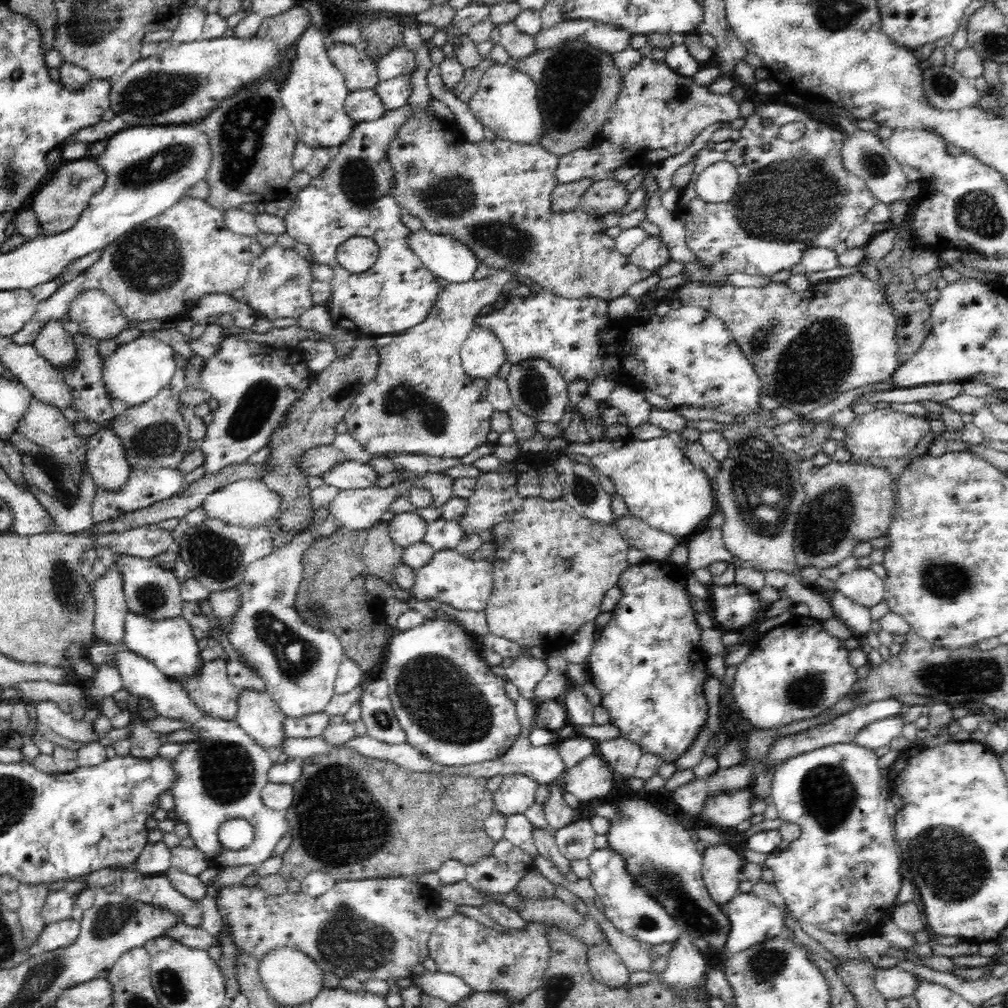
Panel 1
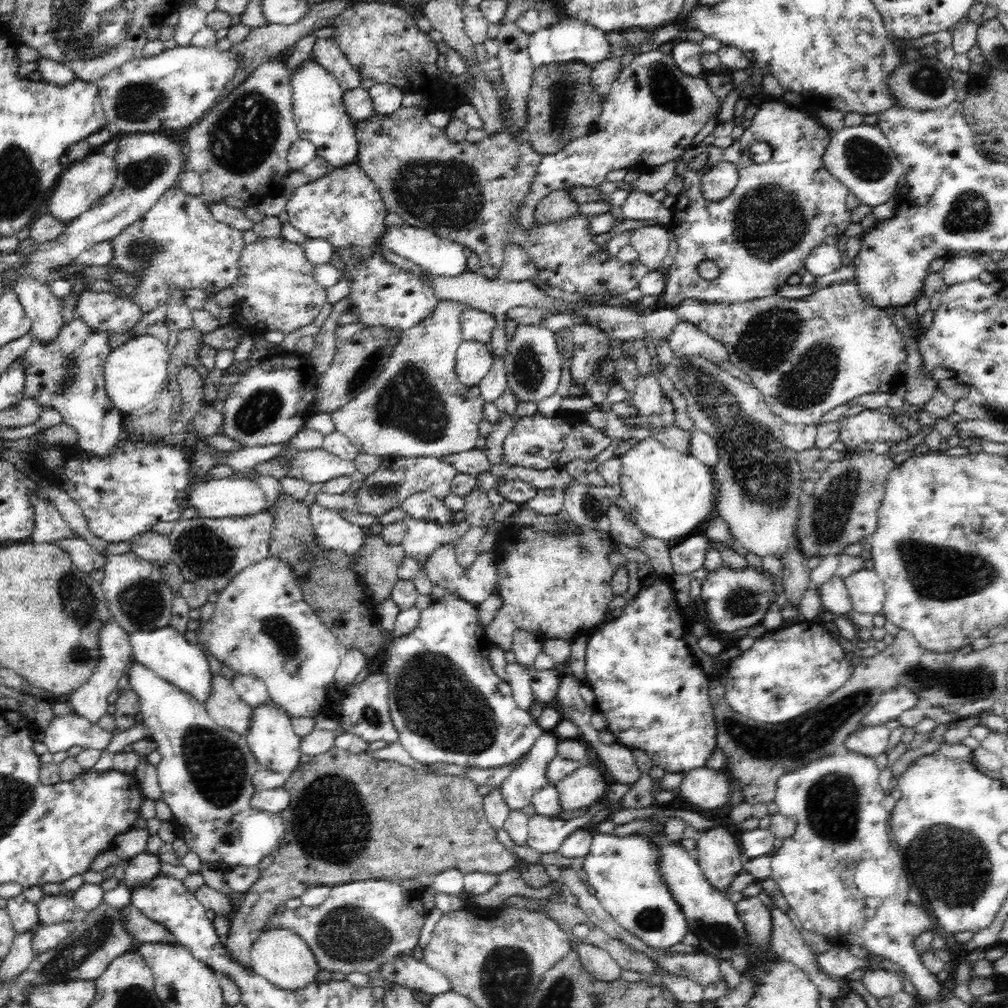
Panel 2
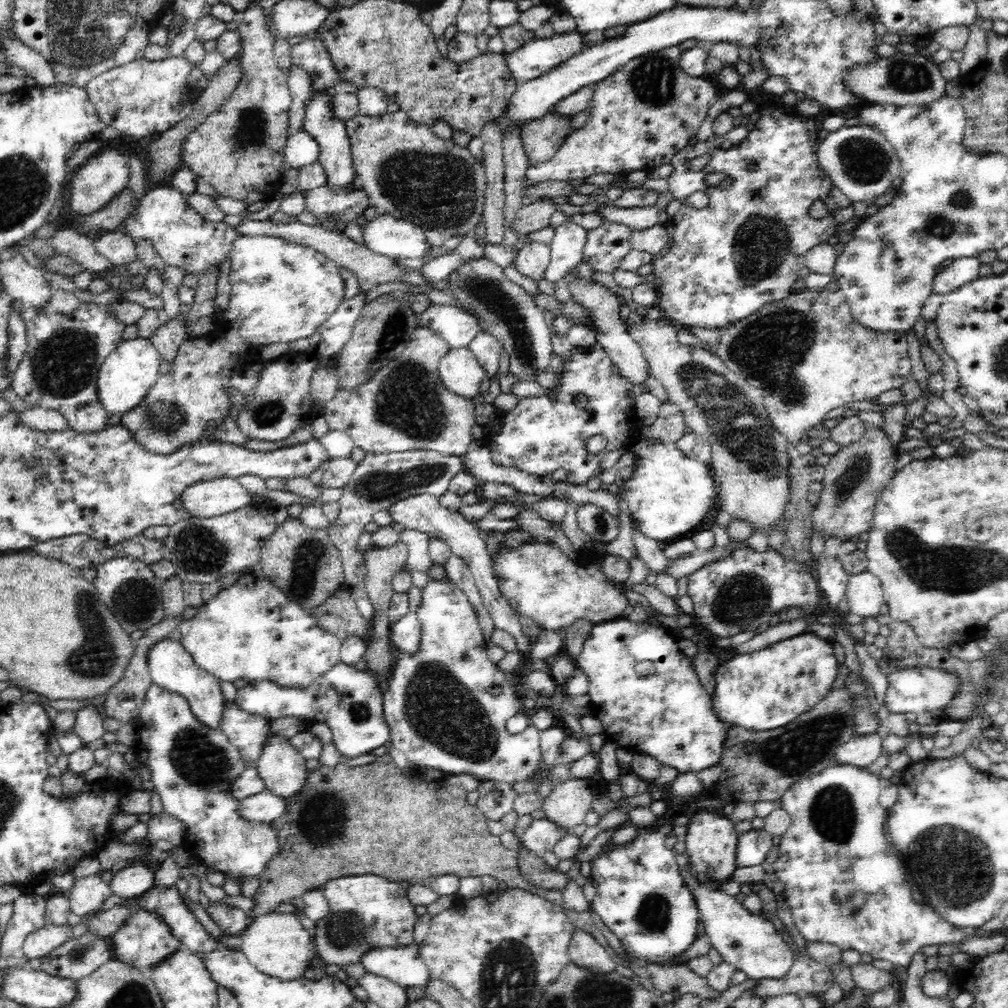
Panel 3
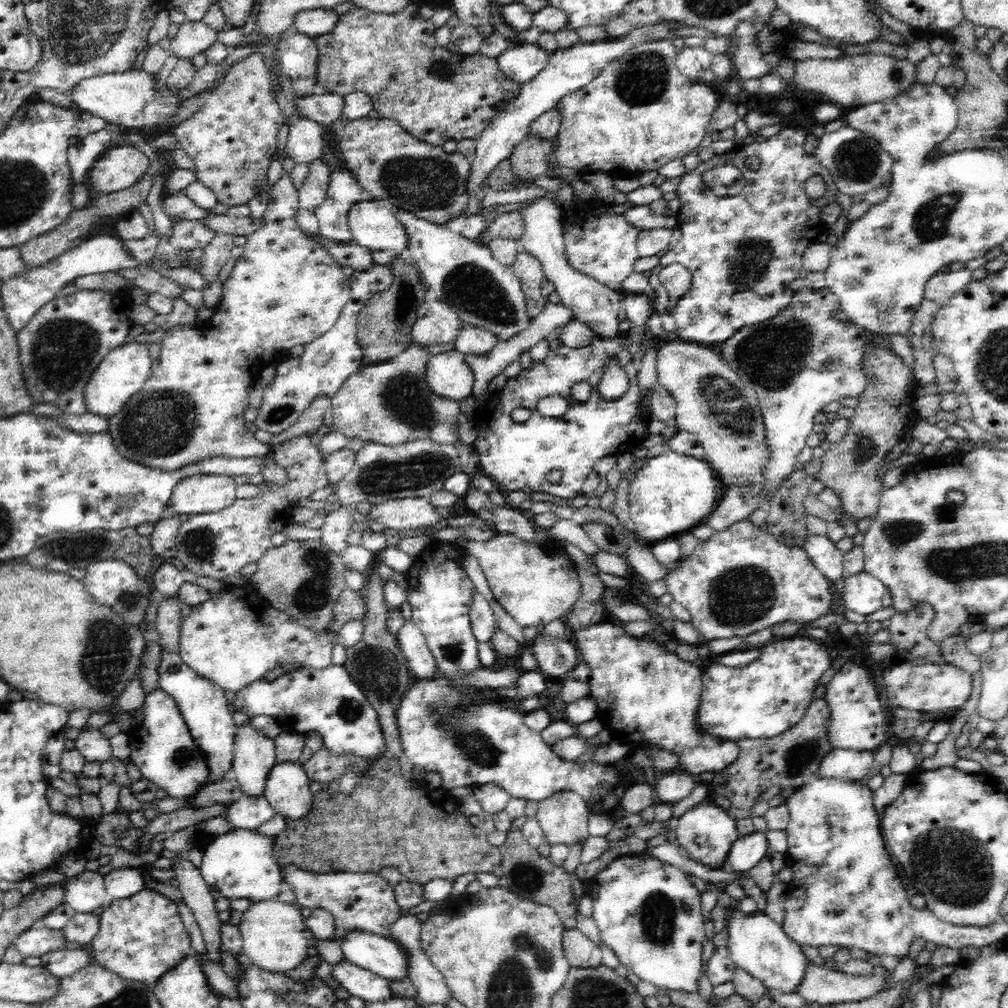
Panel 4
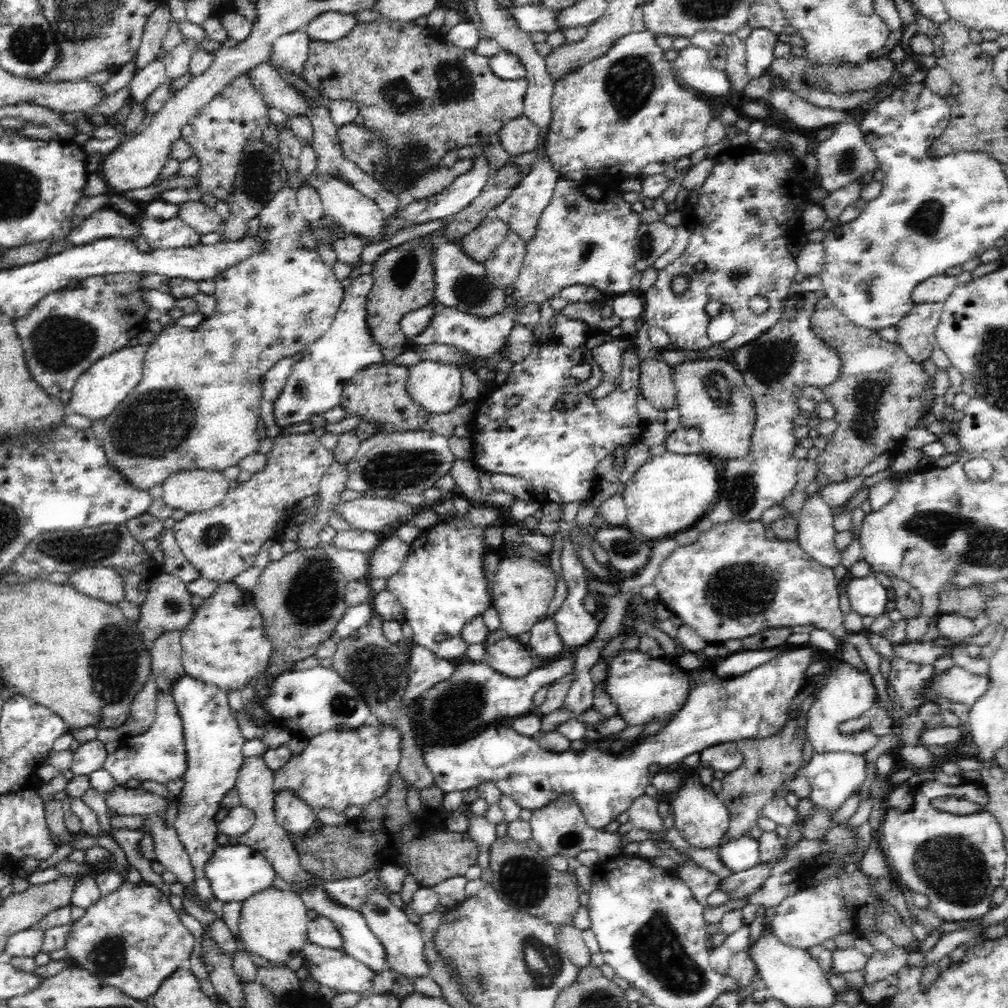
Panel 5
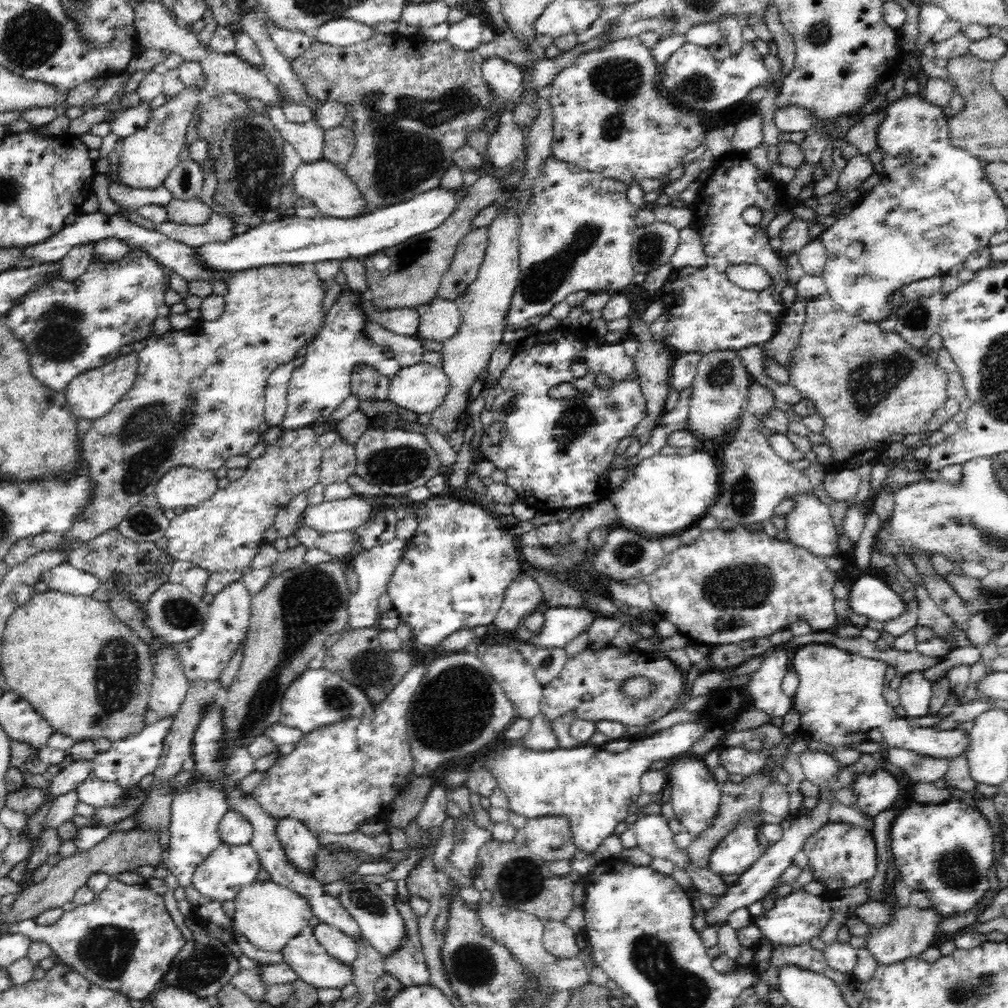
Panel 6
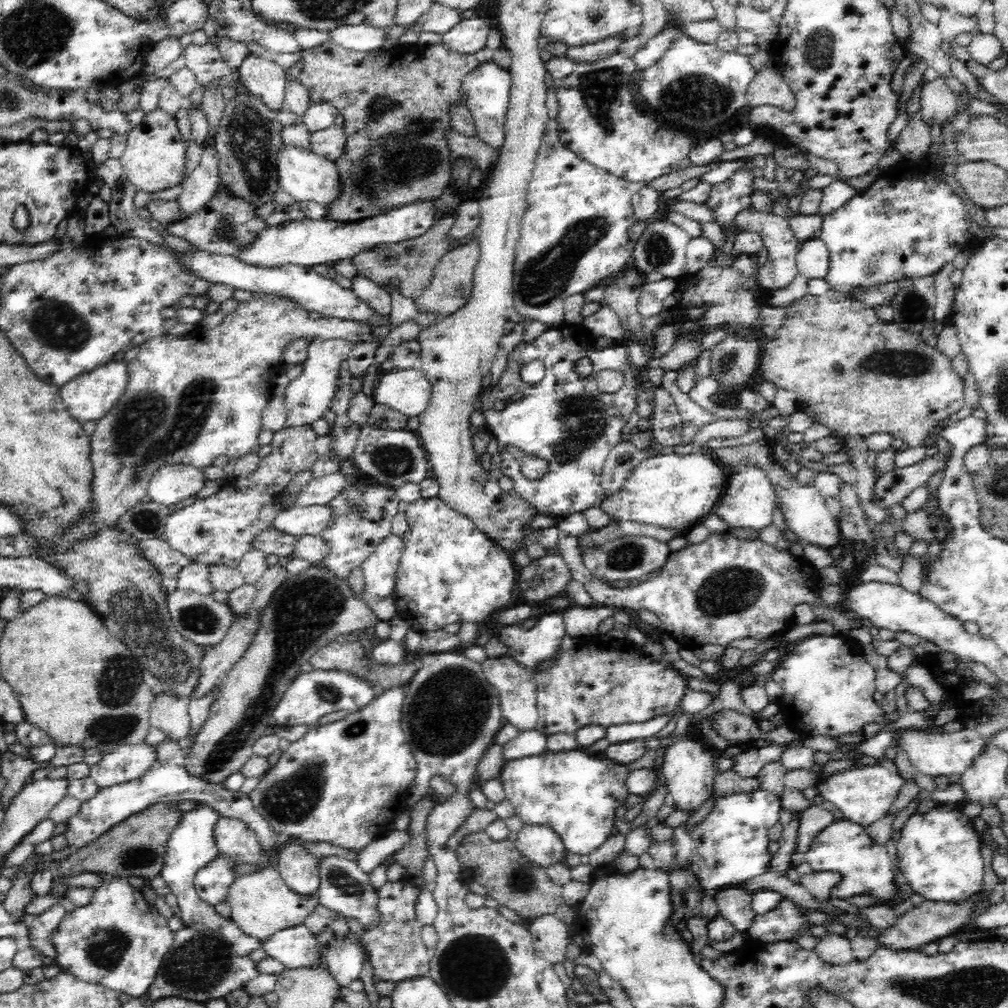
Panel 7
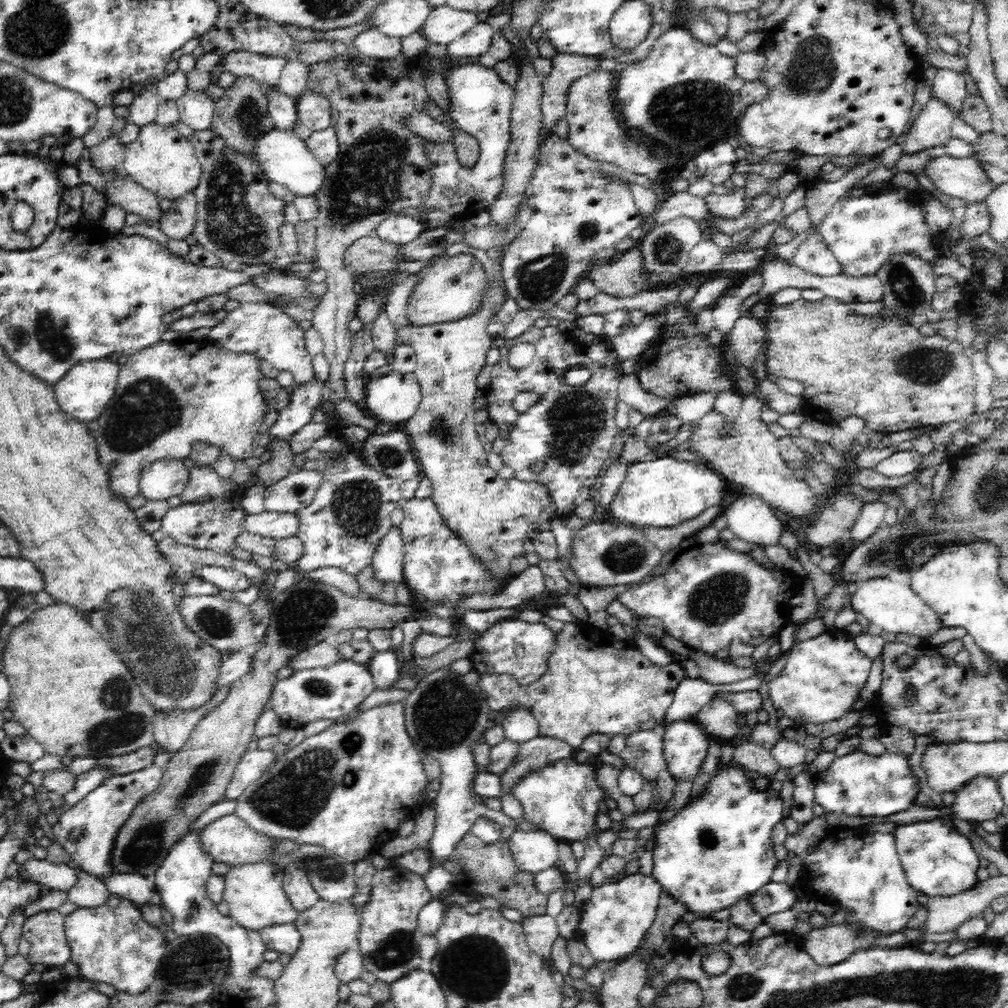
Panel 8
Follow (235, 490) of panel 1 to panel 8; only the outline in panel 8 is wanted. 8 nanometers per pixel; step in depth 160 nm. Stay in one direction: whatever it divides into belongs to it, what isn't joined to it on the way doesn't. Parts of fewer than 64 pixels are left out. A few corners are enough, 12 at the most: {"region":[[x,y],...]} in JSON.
{"region":[[162,458],[142,468],[139,491],[146,500],[181,496],[190,468]]}

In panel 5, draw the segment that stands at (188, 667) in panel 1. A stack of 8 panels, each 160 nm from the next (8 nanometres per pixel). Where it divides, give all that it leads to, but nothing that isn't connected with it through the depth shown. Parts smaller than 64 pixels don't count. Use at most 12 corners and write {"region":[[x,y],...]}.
{"region":[[184,676],[172,697],[187,770],[174,827],[198,894],[213,818],[235,786],[245,738],[226,691]]}

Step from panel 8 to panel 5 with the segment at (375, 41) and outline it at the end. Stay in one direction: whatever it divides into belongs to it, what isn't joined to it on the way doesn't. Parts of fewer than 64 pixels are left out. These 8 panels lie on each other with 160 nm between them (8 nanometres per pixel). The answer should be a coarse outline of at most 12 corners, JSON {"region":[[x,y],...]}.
{"region":[[323,12],[304,31],[311,40],[334,42],[358,21],[353,14]]}

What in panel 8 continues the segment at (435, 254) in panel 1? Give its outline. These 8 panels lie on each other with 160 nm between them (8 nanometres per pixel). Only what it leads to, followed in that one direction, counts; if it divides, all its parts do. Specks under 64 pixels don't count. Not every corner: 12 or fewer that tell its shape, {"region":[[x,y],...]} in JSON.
{"region":[[293,130],[254,142],[269,181],[296,197],[316,196],[326,167]]}

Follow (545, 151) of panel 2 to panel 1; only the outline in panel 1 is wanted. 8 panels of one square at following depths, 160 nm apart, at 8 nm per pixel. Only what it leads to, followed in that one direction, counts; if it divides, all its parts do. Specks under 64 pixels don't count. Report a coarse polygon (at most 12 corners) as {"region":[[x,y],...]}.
{"region":[[576,39],[519,67],[538,87],[540,146],[592,144],[622,88],[614,54]]}

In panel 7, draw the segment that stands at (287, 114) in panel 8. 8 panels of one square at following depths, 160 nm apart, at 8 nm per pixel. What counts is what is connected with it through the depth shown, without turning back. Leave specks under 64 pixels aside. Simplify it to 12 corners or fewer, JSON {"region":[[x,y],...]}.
{"region":[[248,53],[240,82],[270,109],[285,108],[285,68]]}

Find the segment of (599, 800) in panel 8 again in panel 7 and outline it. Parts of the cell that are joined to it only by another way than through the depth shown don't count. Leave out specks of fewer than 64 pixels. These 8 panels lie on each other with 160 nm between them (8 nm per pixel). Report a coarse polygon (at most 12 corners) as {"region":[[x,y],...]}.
{"region":[[582,750],[505,762],[524,824],[572,854],[608,840],[628,764]]}

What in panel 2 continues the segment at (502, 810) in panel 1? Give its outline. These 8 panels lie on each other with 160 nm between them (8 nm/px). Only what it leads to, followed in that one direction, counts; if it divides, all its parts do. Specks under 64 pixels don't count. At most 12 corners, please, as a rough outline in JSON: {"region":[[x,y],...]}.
{"region":[[545,731],[502,782],[511,811],[550,784],[557,734]]}

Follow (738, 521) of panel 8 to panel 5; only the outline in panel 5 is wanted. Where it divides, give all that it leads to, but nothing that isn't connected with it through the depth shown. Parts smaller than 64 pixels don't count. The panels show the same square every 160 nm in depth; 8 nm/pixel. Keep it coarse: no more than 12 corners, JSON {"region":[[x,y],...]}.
{"region":[[821,294],[732,351],[754,399],[713,524],[758,521],[797,483],[798,387],[839,376],[810,328]]}

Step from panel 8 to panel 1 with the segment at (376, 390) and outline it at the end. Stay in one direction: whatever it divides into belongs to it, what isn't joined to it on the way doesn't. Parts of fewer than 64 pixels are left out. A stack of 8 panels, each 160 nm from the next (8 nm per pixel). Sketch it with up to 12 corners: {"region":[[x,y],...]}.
{"region":[[474,326],[461,346],[472,379],[498,374],[505,350],[490,329]]}

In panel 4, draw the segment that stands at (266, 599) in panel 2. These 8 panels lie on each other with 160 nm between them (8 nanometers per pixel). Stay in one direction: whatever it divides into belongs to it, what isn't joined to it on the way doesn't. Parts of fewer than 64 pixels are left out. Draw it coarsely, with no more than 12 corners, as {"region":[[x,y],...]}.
{"region":[[222,586],[181,626],[182,661],[238,694],[284,667],[332,665],[334,642]]}

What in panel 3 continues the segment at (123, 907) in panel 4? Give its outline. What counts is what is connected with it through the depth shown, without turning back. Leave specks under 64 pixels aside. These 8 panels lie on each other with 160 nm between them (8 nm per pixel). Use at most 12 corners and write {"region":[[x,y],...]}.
{"region":[[136,907],[110,934],[114,959],[146,973],[182,948]]}

